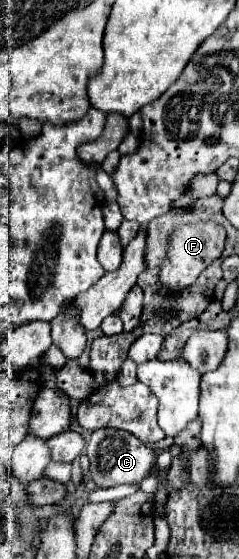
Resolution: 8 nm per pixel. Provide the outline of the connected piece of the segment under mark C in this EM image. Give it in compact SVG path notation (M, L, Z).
M117 429L93 431L91 441L85 447L85 453L91 461L91 467L89 467L91 479L101 489L109 489L109 487L125 485L125 483L139 483L143 477L149 475L153 461L155 461L151 447L147 447L143 441L137 441L137 437L133 437L129 433L121 433Z

